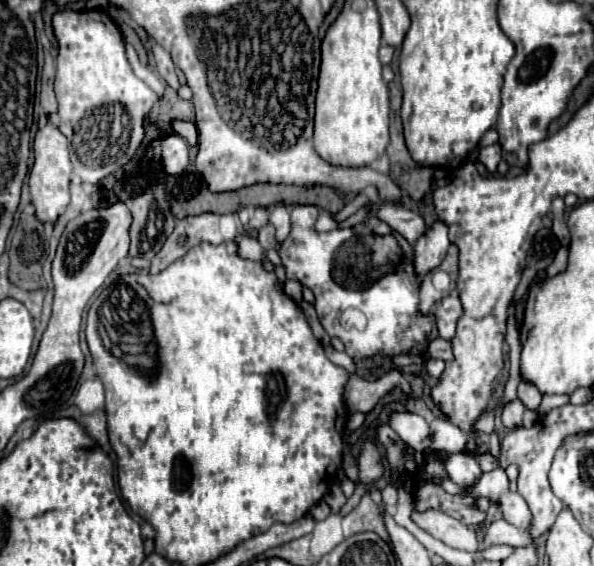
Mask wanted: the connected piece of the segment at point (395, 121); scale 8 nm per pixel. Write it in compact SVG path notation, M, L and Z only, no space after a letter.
M389 83L391 93L391 143L387 147L387 155L391 159L391 179L409 193L411 199L421 201L433 183L433 169L431 167L419 167L403 141L403 129L401 129L401 93L395 83Z

